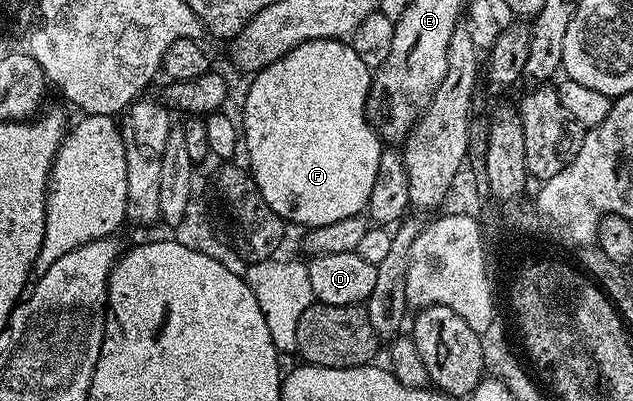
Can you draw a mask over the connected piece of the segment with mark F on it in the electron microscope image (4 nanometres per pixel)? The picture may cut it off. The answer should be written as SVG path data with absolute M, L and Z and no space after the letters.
M314 39L294 47L282 59L270 63L265 69L251 78L248 85L248 94L244 97L244 125L242 121L242 149L248 152L247 168L250 170L252 177L256 180L258 191L262 191L262 199L285 223L292 221L296 225L304 225L305 230L322 227L324 224L335 223L340 219L347 219L350 216L363 214L368 208L370 199L370 190L374 187L374 175L378 175L378 159L382 152L382 142L379 135L376 134L369 121L364 108L368 102L368 92L372 86L373 74L358 59L358 51L352 49L351 44L344 39Z

